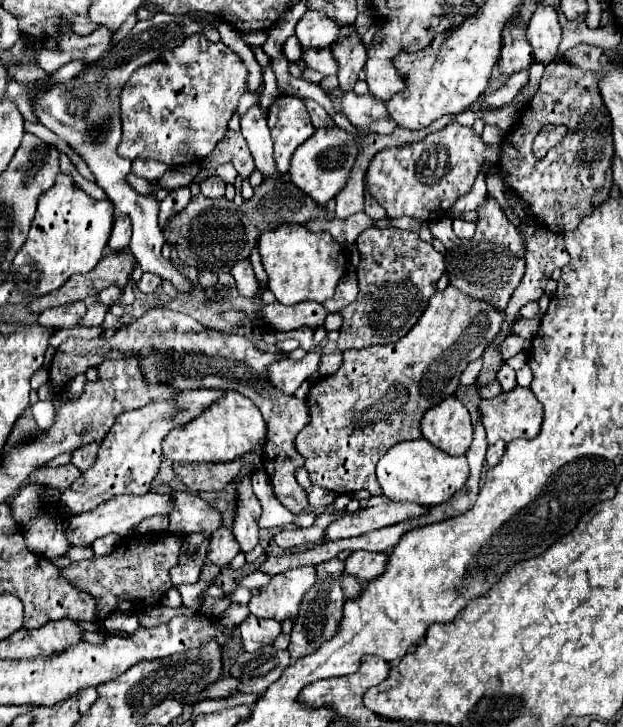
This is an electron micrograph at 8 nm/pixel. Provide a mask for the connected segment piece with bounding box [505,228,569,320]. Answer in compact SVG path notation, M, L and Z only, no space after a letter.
M537 228L537 232L525 242L525 276L513 292L505 316L511 320L525 304L537 302L543 296L553 270L563 268L565 264L569 264L569 254L563 236Z

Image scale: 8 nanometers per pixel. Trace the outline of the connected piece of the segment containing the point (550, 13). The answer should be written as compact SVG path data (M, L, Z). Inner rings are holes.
M541 6L533 14L527 38L533 46L533 62L551 64L559 56L559 42L561 42L561 26L557 20L557 12L553 6Z

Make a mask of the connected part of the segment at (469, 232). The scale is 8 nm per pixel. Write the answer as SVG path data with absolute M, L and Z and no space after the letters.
M455 218L453 220L453 230L459 238L471 238L475 234L475 224L467 222L467 220L461 220L461 218Z

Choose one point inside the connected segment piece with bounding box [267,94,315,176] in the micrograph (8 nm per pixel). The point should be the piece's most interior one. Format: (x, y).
(287, 117)

